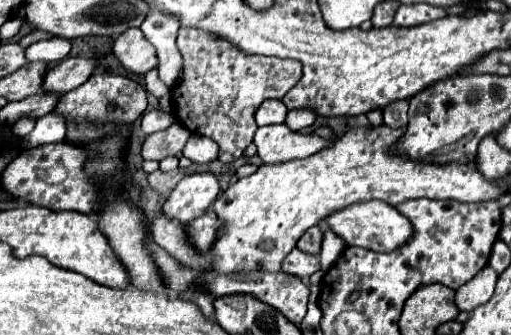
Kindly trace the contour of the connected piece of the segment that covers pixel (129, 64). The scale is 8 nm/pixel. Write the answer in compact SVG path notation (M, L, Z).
M127 29L113 43L113 55L127 71L145 75L159 63L155 47L143 37L141 29Z

